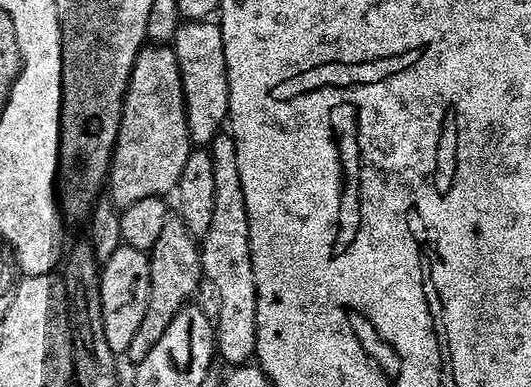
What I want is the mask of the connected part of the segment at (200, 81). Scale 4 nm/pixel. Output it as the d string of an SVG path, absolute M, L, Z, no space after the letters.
M214 21L183 22L176 29L172 46L180 65L190 142L209 145L223 130L230 113L230 86L226 76L222 28Z

